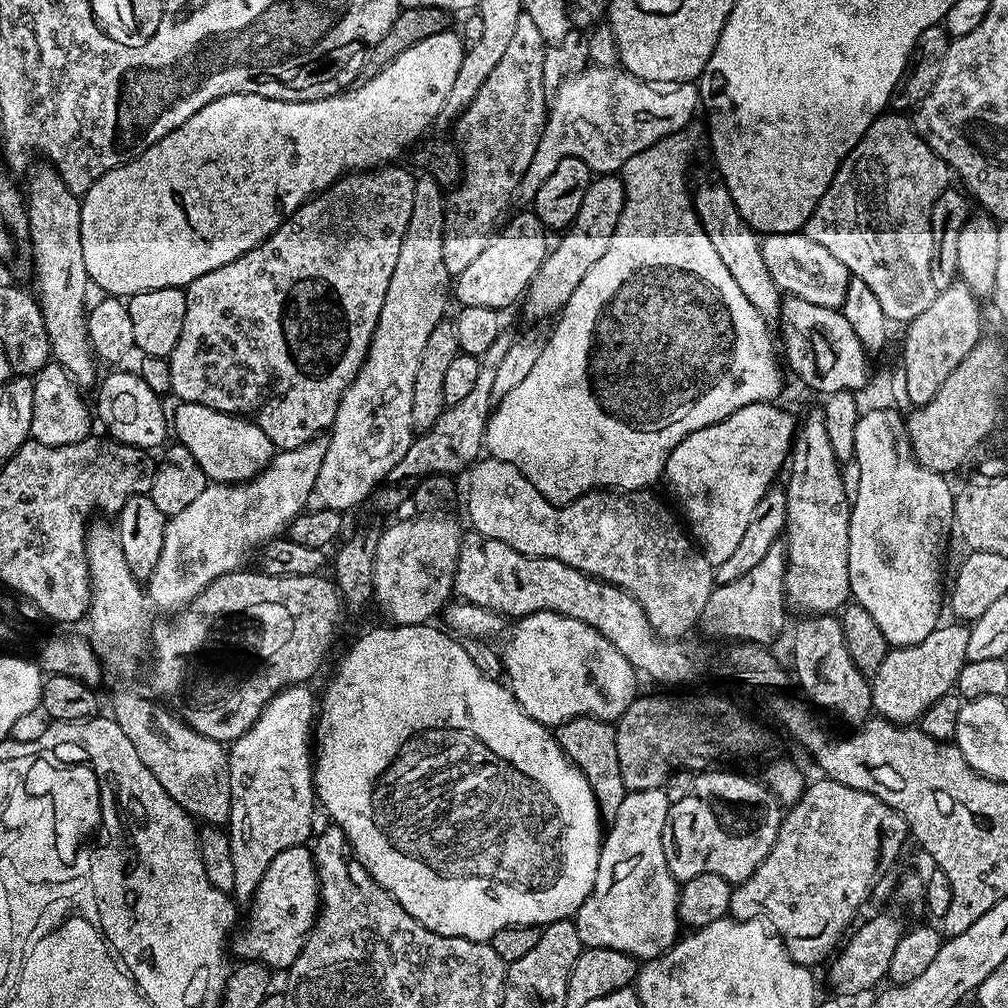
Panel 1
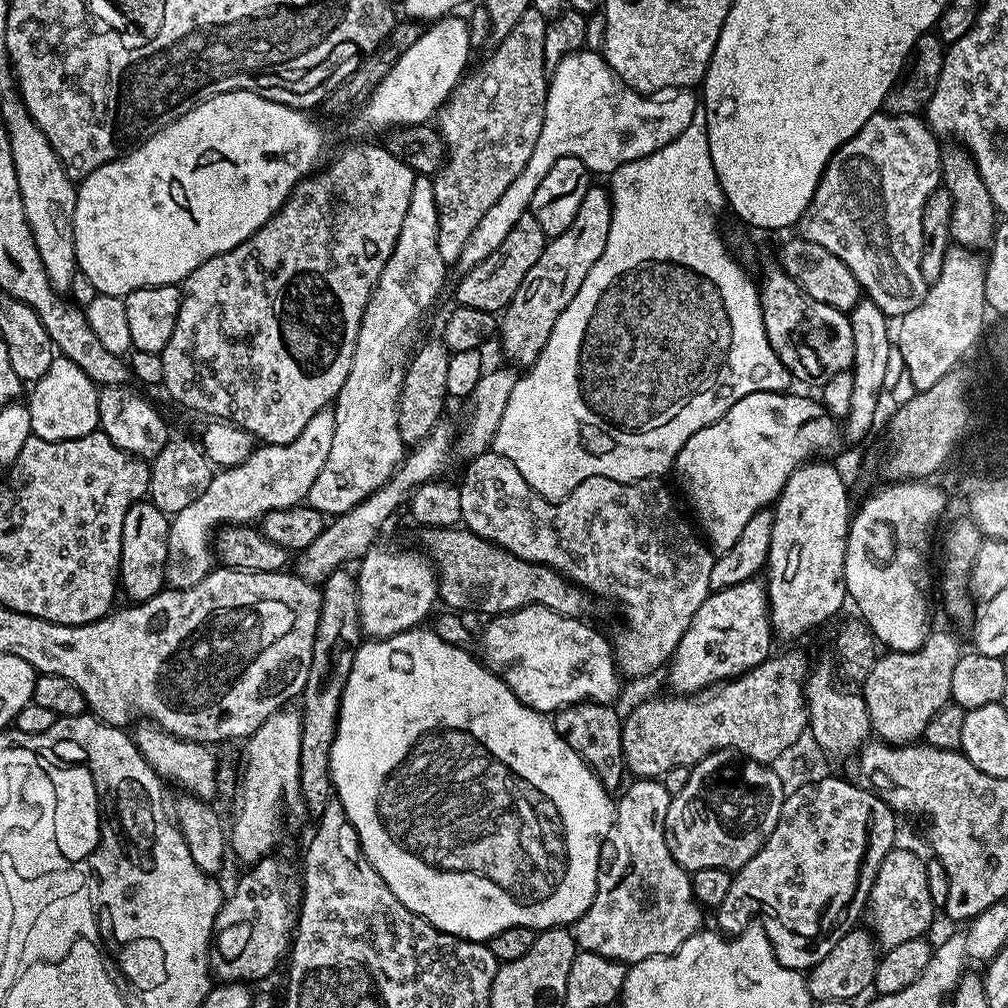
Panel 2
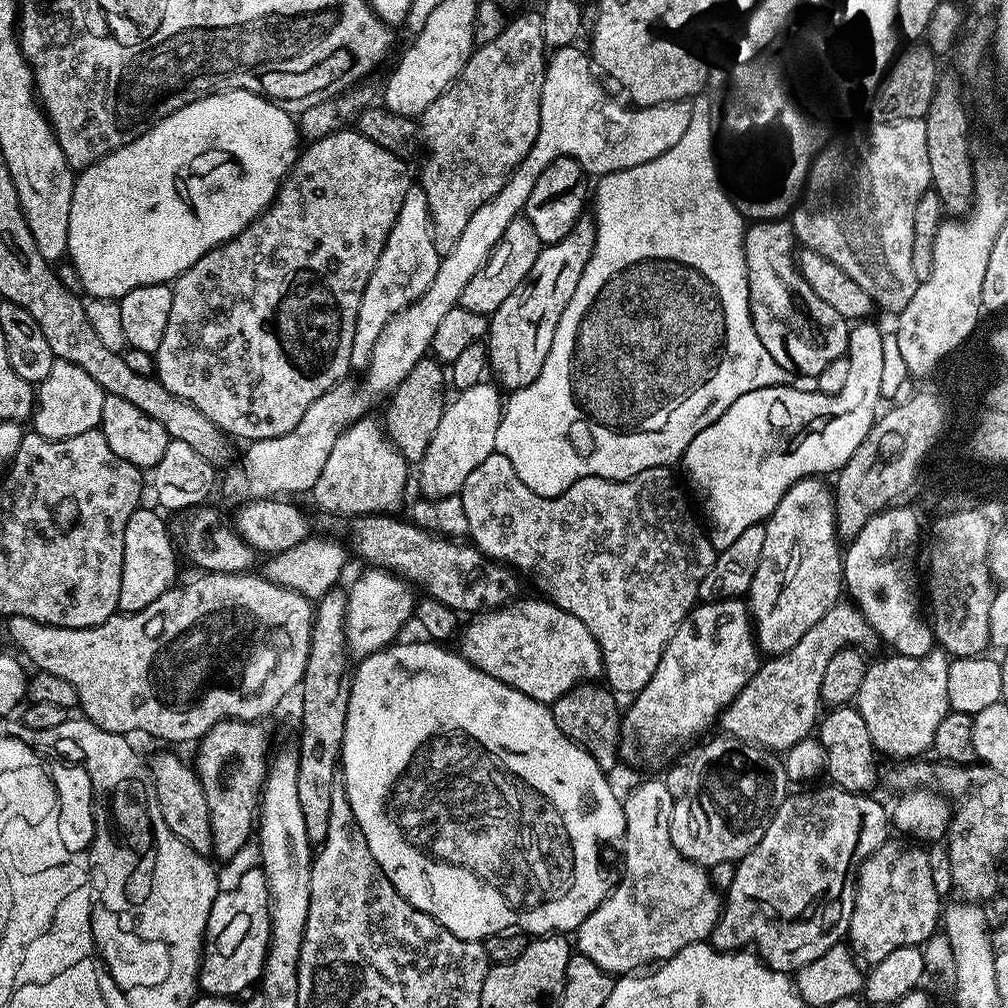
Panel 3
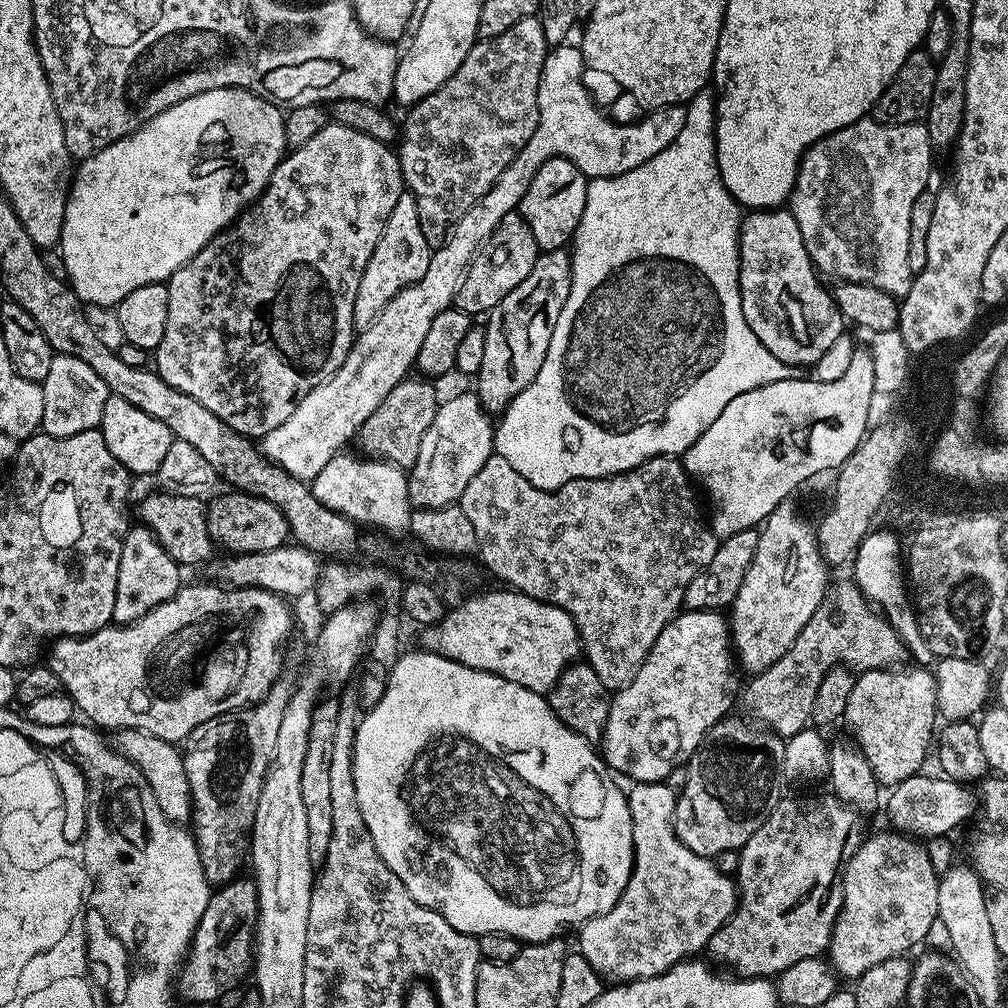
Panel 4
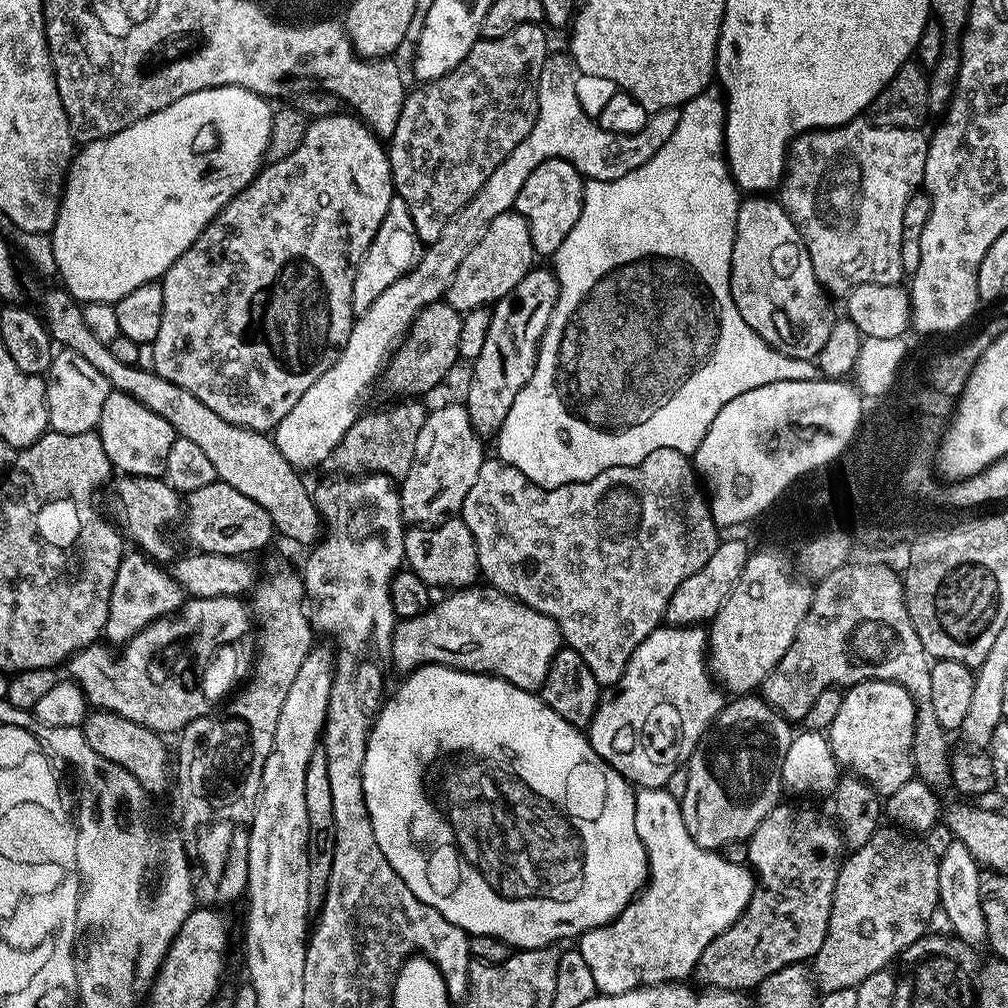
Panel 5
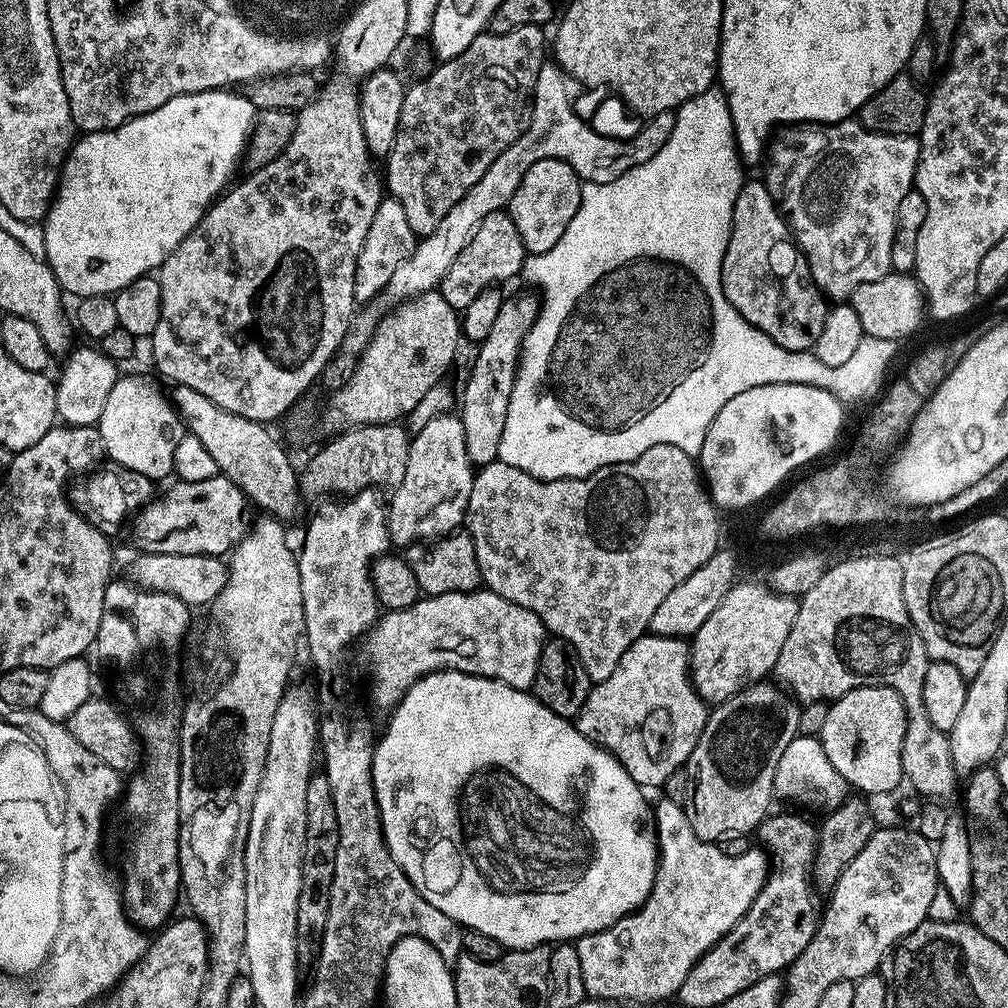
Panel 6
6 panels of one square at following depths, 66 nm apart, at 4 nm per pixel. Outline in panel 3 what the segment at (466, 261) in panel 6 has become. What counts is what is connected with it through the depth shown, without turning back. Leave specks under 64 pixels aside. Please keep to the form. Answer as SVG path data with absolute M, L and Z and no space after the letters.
M523 214L516 216L514 222L506 226L506 234L496 244L486 266L482 266L482 270L478 270L478 274L474 274L470 282L466 282L466 290L462 290L460 295L459 307L474 310L474 314L491 317L498 306L502 306L502 302L506 302L506 298L510 298L510 294L518 290L522 278L530 274L530 266L534 266L534 258L538 258L541 247L538 233L534 226L530 226L528 217Z

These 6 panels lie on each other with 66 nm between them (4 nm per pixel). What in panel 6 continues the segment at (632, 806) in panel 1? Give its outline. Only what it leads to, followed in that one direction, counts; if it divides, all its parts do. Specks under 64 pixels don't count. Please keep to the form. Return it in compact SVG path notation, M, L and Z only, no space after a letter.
M667 798L661 799L661 801L661 804L656 808L656 828L654 827L655 835L658 837L656 885L652 888L652 893L648 896L648 900L643 906L636 909L635 912L630 913L629 916L623 916L614 926L610 926L601 932L590 934L589 936L582 936L579 940L575 941L578 958L582 961L585 993L597 1000L610 1000L613 1002L619 1002L619 1000L637 1000L640 1004L652 1004L655 1000L666 999L667 996L675 997L680 991L682 982L686 982L686 978L690 974L692 967L750 910L750 906L758 898L758 894L764 888L764 883L770 875L770 863L768 864L770 856L763 847L754 846L746 854L738 854L737 856L726 854L719 843L703 840L702 838L698 838L698 834L694 834L694 830L688 821L688 814L684 804L675 804L673 800Z

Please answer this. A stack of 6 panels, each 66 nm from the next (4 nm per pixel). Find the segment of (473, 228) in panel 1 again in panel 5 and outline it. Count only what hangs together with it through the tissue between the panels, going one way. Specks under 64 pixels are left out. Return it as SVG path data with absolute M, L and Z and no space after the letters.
M523 24L514 30L510 30L510 34L506 34L502 38L494 38L493 40L481 38L476 41L475 46L470 50L470 54L466 54L466 58L462 58L462 62L458 66L454 66L454 70L450 70L437 80L421 83L416 86L420 88L414 89L413 92L411 89L405 95L402 114L398 118L398 126L394 130L386 151L392 171L392 187L395 195L402 197L406 206L410 206L410 216L414 218L414 226L421 245L430 245L439 238L444 227L476 197L478 190L482 190L486 178L490 178L490 174L494 174L494 170L510 154L510 150L514 150L514 146L518 146L518 142L522 142L522 138L526 138L526 134L530 134L538 110L538 78L542 74L544 57L549 55L550 52L547 34L549 35L540 24Z

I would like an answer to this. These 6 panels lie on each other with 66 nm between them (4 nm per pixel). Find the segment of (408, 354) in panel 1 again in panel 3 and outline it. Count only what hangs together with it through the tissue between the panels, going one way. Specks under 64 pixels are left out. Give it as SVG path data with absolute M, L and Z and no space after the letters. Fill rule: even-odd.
M418 186L408 188L406 202L402 202L402 210L398 210L398 218L386 238L386 246L378 258L378 266L374 266L374 274L370 274L370 282L366 282L366 290L358 306L352 347L353 369L367 369L368 361L372 359L374 342L378 342L378 334L382 334L392 317L426 294L430 282L434 282L438 274L440 258L438 250L434 250L432 215L426 202L426 190ZM361 418L351 424L334 442L318 482L314 482L310 496L316 499L320 510L345 508L351 514L392 514L397 510L408 484L409 461L399 448L392 445L379 419Z

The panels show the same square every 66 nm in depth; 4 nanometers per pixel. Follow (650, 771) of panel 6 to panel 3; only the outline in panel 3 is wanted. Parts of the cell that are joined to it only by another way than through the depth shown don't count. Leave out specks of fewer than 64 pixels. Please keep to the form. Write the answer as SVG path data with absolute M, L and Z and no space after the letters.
M713 598L707 602L697 603L691 614L681 622L678 630L670 638L654 676L641 692L631 697L632 705L626 708L620 726L620 754L626 761L640 760L644 764L669 763L680 752L680 747L691 736L707 730L717 723L718 717L729 702L747 686L760 669L762 653L756 643L752 617L748 605L743 599L722 600Z

